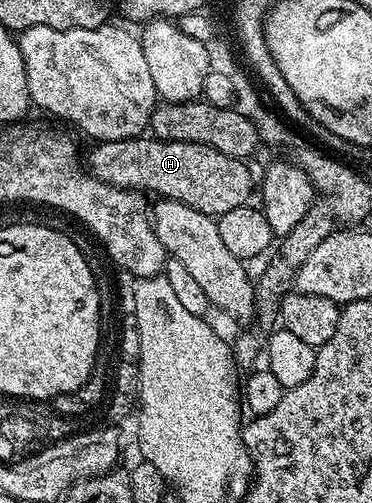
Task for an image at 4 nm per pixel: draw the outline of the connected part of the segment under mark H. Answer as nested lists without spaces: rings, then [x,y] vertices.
[[[137,138],[105,140],[95,147],[86,156],[87,167],[93,176],[114,188],[126,188],[141,194],[153,192],[153,197],[177,200],[213,218],[249,203],[254,196],[254,180],[252,184],[249,165],[205,144]]]

